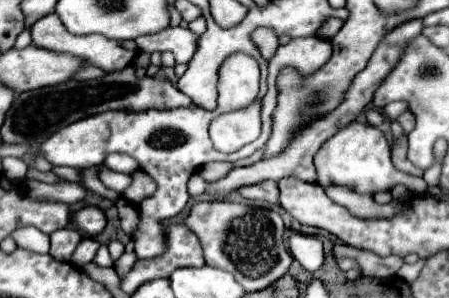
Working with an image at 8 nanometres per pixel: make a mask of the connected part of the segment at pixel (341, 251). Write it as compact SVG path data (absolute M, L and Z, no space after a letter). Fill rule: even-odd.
M335 243L333 245L333 255L335 259L355 259L363 271L363 275L367 277L393 277L395 271L403 265L401 257L379 257L371 251L365 249L355 249L355 247L347 247L343 243Z

